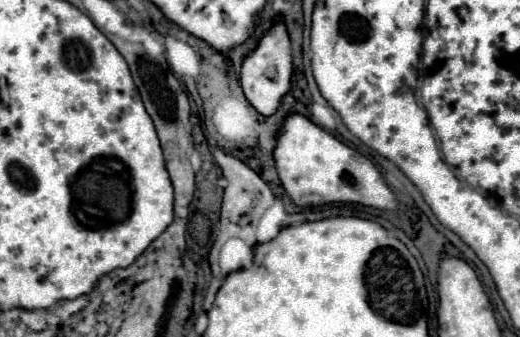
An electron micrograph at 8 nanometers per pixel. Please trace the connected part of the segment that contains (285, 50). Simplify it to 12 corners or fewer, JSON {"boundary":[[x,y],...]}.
{"boundary":[[277,22],[243,60],[251,106],[273,116],[291,88],[293,56]]}

